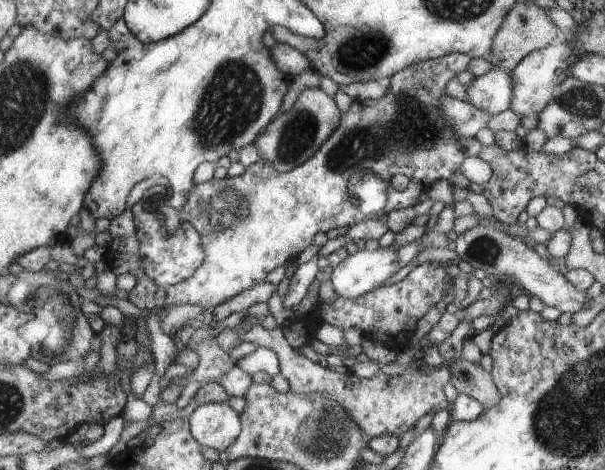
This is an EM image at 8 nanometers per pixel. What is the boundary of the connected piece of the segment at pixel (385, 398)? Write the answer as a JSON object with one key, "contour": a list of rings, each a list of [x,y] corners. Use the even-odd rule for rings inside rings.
{"contour":[[[252,319],[252,328],[243,334],[235,330],[227,329],[217,342],[231,350],[233,346],[239,346],[241,342],[249,341],[261,348],[271,348],[279,355],[282,366],[281,374],[289,380],[291,392],[295,394],[329,394],[335,402],[339,402],[347,409],[349,416],[359,424],[359,428],[365,432],[369,439],[390,434],[402,438],[407,432],[431,411],[438,413],[440,410],[451,408],[451,403],[445,396],[445,386],[451,382],[451,370],[449,364],[441,368],[433,369],[422,364],[411,367],[402,375],[389,376],[380,372],[373,378],[360,377],[353,371],[345,373],[325,368],[318,363],[311,362],[303,354],[297,352],[293,346],[289,346],[289,340],[283,336],[283,327],[278,326],[272,331],[261,326],[261,321]]]}

